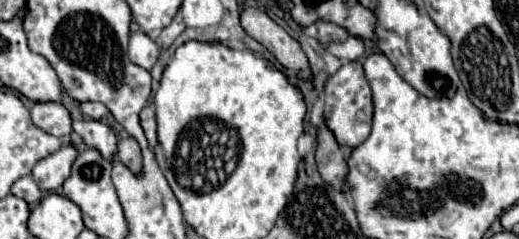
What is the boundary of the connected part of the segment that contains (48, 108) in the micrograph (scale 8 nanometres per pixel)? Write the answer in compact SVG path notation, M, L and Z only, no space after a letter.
M34 103L30 115L36 127L54 137L66 139L72 133L72 119L62 103Z

